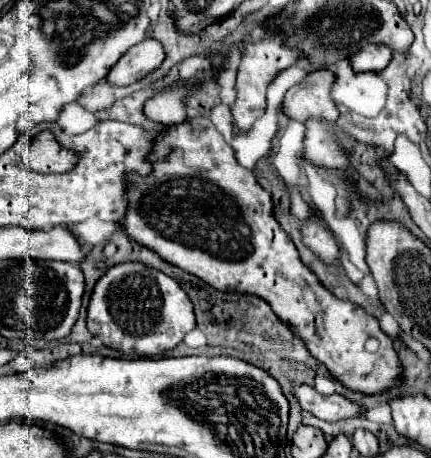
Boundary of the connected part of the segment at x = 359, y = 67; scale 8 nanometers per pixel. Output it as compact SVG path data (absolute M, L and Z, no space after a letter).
M367 44L361 52L351 56L353 70L357 72L381 72L391 62L391 48L385 44Z

